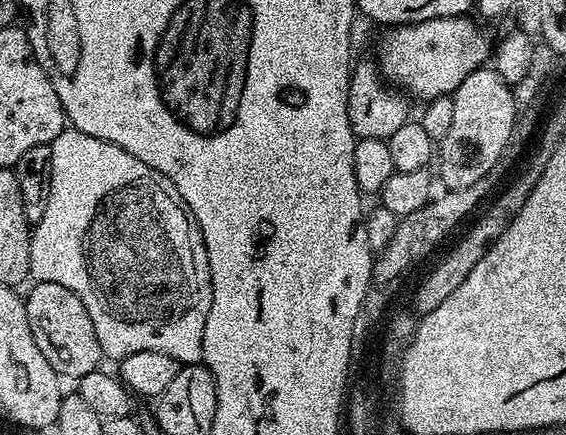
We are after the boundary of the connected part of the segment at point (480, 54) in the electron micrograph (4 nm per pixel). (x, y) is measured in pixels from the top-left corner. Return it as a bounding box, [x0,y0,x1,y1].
[376,16,492,104]

